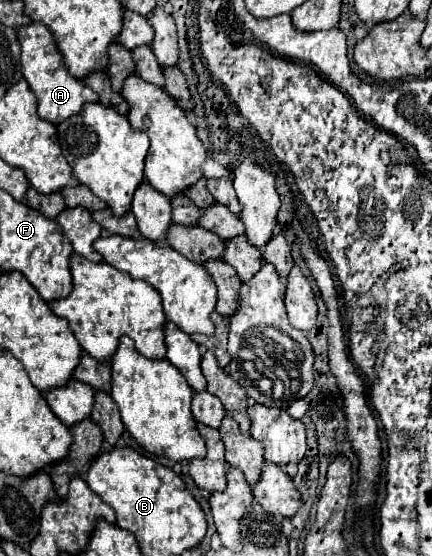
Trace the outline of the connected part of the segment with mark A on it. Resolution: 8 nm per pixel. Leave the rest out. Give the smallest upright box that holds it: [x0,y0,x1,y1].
[19,22,99,124]

